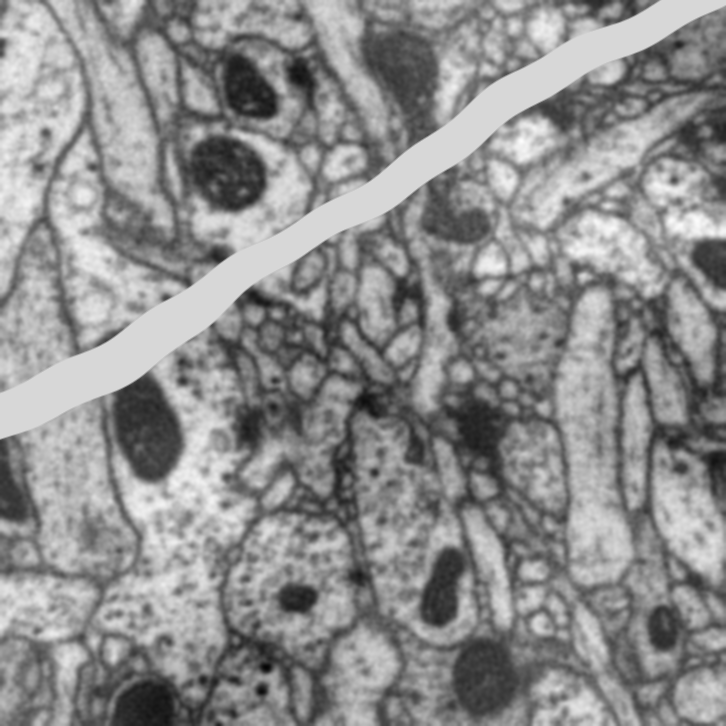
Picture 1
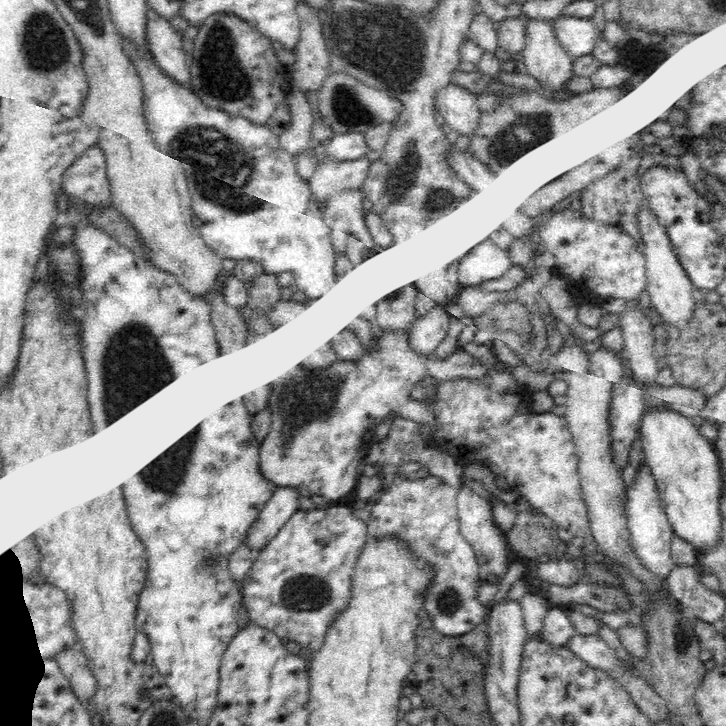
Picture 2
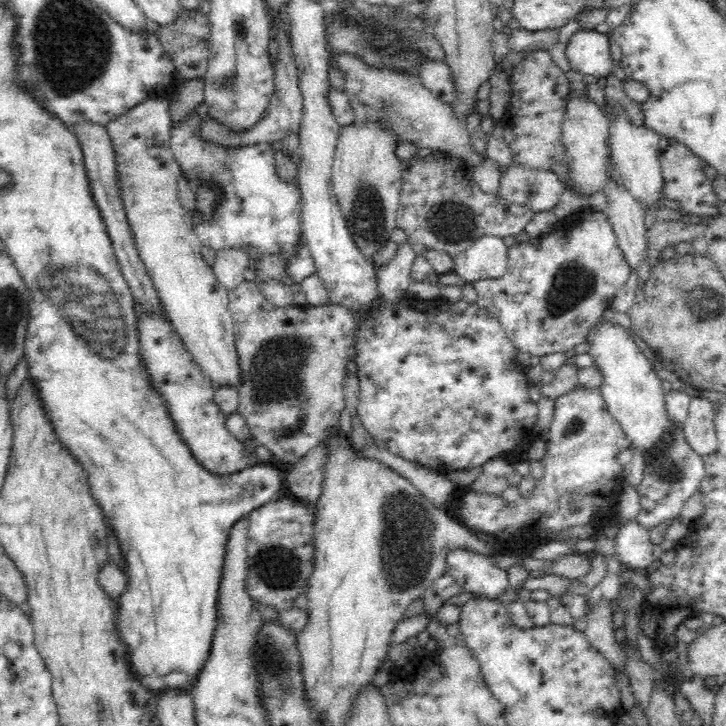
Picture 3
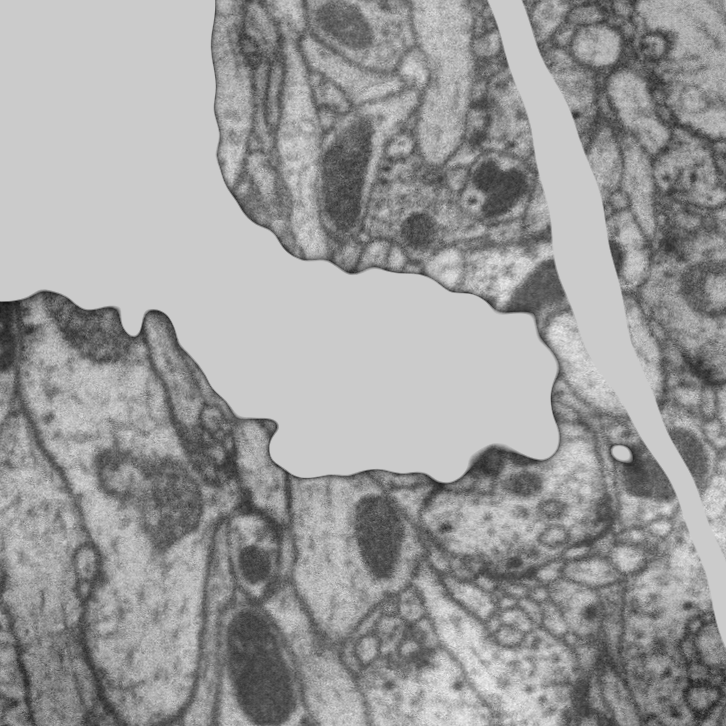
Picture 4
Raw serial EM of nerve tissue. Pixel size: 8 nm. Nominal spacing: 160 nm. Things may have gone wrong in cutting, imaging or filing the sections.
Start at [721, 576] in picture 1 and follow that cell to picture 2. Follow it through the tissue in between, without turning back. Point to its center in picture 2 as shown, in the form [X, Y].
[685, 468]

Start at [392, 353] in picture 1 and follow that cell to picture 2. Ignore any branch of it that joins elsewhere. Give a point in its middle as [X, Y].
[428, 332]

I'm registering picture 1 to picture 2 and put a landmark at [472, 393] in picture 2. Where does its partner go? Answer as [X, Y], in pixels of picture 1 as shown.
[455, 380]

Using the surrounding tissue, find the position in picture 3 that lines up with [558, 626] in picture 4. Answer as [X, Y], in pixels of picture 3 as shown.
[574, 621]

